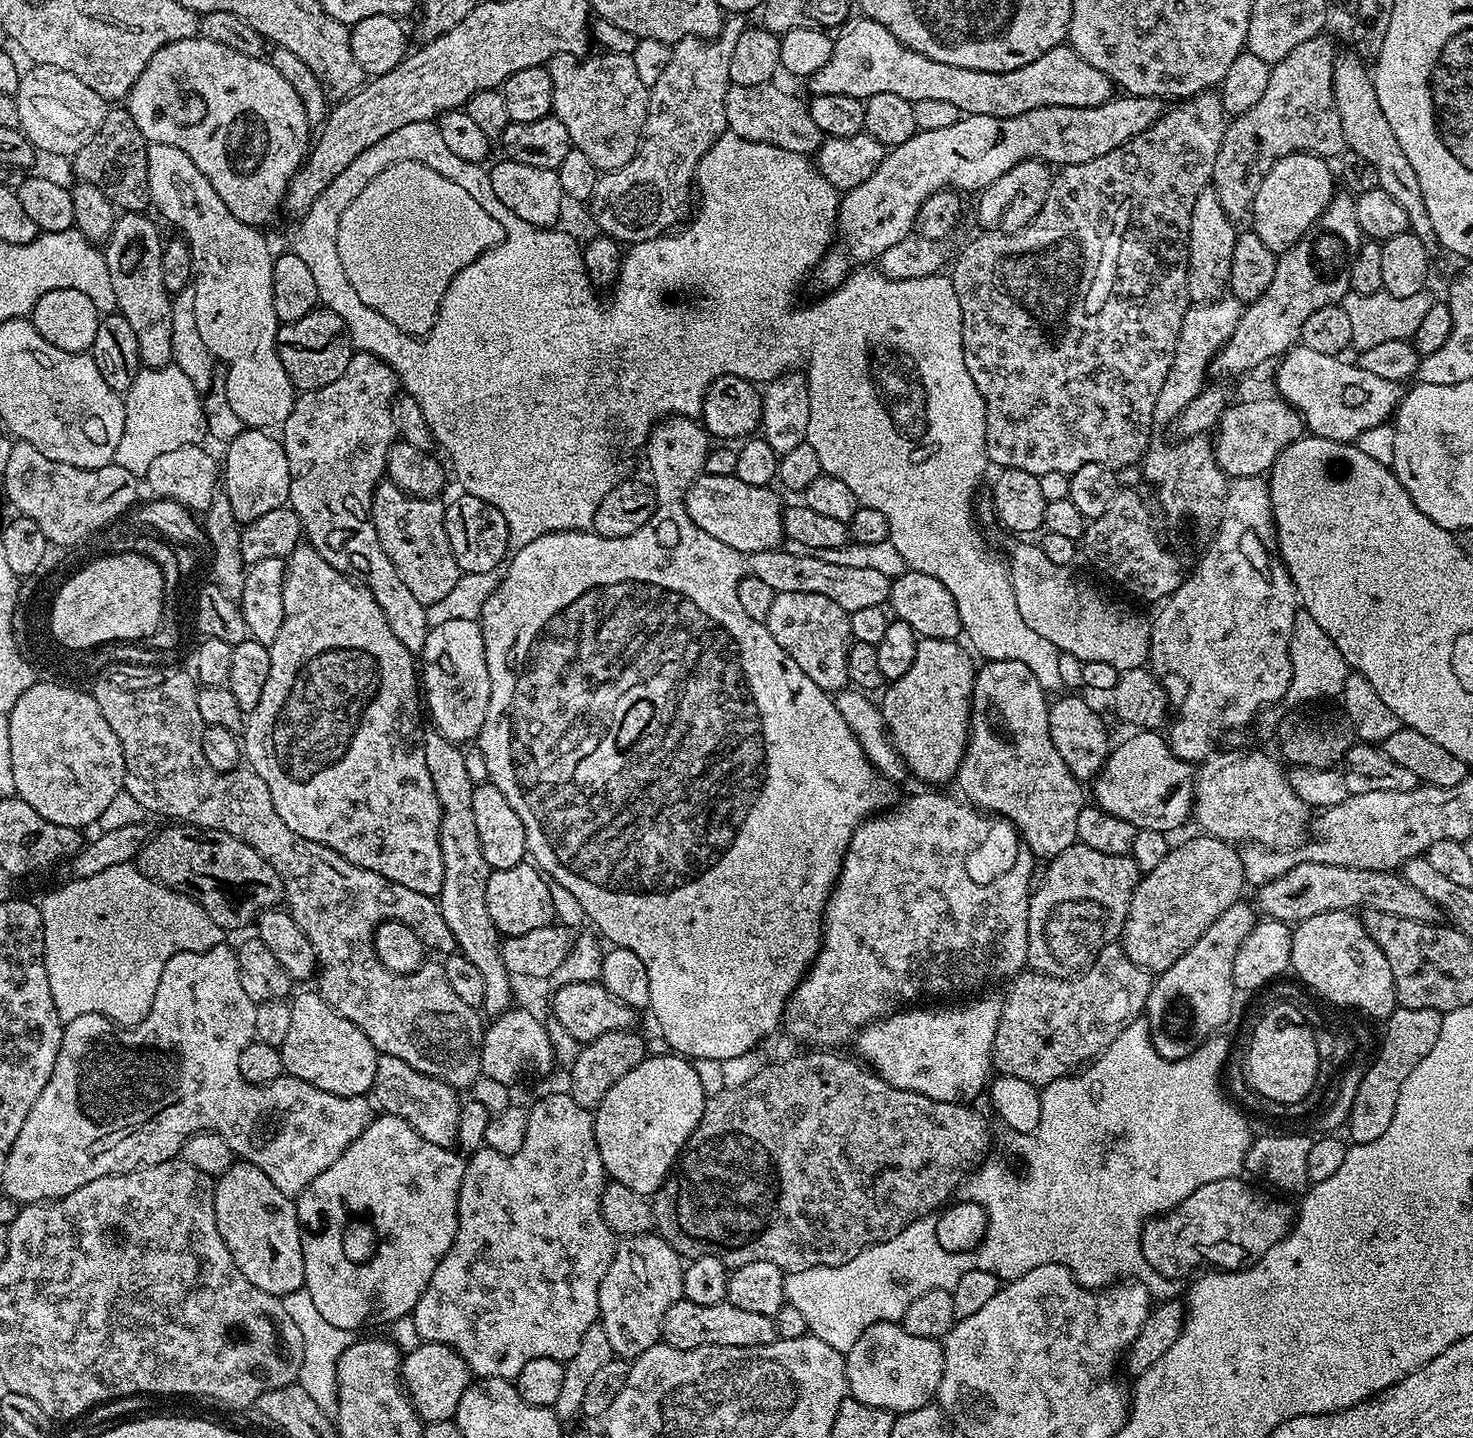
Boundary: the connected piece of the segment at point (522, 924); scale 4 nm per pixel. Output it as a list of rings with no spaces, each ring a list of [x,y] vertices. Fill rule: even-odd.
[[[532,862],[489,871],[486,910],[501,937],[530,934],[530,930],[542,930],[542,926],[553,923],[557,917],[554,902],[551,901],[551,888],[552,884],[546,879],[545,873]]]

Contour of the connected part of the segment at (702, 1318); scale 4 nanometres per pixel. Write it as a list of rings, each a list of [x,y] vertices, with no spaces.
[[[681,1298],[666,1310],[666,1318],[662,1318],[660,1331],[663,1343],[674,1346],[678,1350],[694,1350],[698,1346],[738,1346],[753,1348],[773,1344],[778,1339],[775,1319],[766,1314],[753,1314],[751,1310],[738,1310],[738,1306],[715,1304],[714,1306],[698,1306],[698,1302],[690,1302]]]

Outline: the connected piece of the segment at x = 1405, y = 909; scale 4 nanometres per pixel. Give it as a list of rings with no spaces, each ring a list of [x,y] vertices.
[[[1309,860],[1298,862],[1286,874],[1270,882],[1259,885],[1255,903],[1267,919],[1281,920],[1284,924],[1295,926],[1314,914],[1327,916],[1333,912],[1349,910],[1367,910],[1385,912],[1398,918],[1410,918],[1423,924],[1440,924],[1442,913],[1440,907],[1422,890],[1410,886],[1399,871],[1362,870],[1350,866],[1326,866],[1322,862]]]

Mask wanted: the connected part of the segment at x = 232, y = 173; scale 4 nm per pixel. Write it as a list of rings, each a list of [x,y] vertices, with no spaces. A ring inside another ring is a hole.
[[[203,38],[179,40],[173,44],[162,46],[150,58],[150,62],[146,62],[142,74],[128,92],[126,107],[128,113],[134,118],[134,126],[138,126],[138,130],[142,130],[145,140],[153,144],[178,146],[178,150],[182,150],[182,154],[189,156],[190,162],[194,162],[194,166],[198,166],[198,170],[202,170],[202,174],[206,174],[206,178],[210,178],[210,186],[214,186],[218,198],[222,198],[222,202],[230,210],[230,214],[234,214],[234,218],[253,226],[265,226],[264,224],[270,223],[275,218],[276,211],[281,211],[284,195],[288,192],[288,183],[292,181],[294,173],[305,163],[306,153],[310,148],[310,132],[308,136],[310,125],[306,112],[303,110],[302,101],[294,92],[294,87],[290,86],[285,78],[282,78],[282,74],[269,64],[267,59],[247,57],[246,54],[230,49],[229,46]]]

